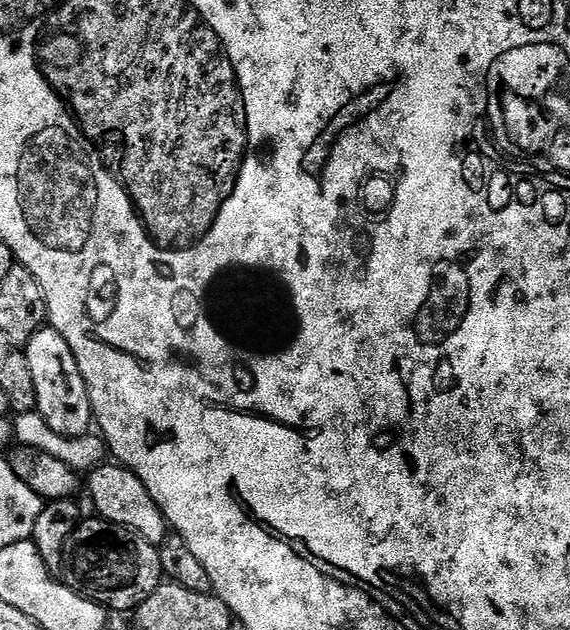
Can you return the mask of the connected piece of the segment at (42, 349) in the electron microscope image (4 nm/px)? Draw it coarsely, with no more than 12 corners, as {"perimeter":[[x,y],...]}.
{"perimeter":[[66,337],[26,344],[36,410],[62,437],[89,434],[88,386]]}

